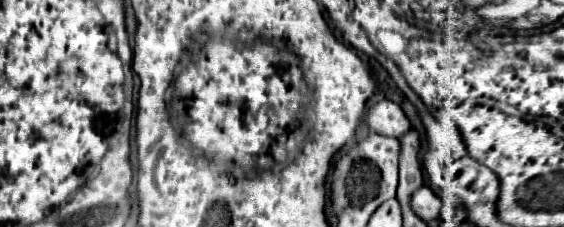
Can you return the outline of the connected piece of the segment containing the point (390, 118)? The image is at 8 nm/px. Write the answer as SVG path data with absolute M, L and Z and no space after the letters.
M382 100L374 106L370 106L370 110L366 114L366 122L374 132L378 132L382 136L392 136L392 138L400 138L400 136L404 136L404 132L408 132L412 128L412 124L406 118L406 114L402 112L402 108L390 100Z

